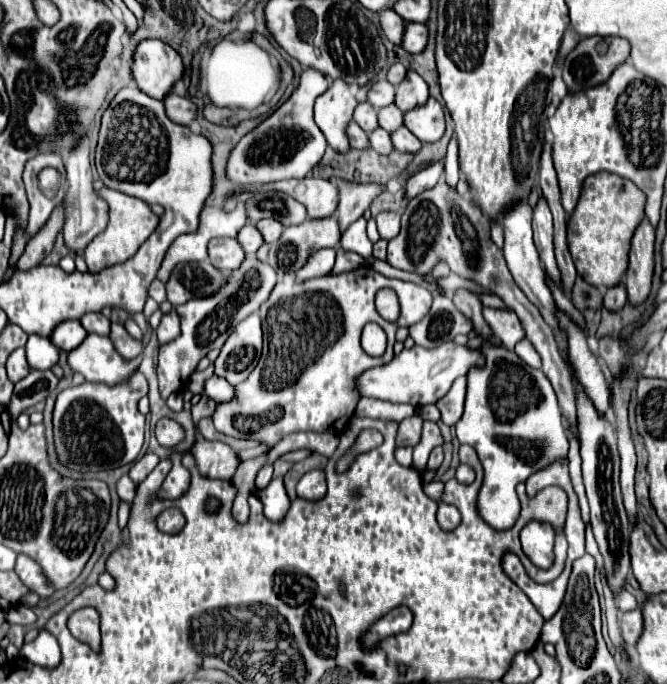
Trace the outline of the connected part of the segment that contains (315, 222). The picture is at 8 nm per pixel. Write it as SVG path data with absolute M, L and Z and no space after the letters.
M306 219L306 223L286 227L282 237L270 245L268 263L274 267L278 277L296 273L302 269L310 255L322 247L336 247L340 241L338 221L328 219Z

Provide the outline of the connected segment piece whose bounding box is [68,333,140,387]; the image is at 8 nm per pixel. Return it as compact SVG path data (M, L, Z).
M90 333L84 343L68 353L68 365L92 383L118 385L138 371L140 359L122 359L108 337Z

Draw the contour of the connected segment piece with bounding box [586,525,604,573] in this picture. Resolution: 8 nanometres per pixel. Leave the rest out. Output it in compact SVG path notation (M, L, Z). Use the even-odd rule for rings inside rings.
M586 525L586 553L590 553L590 555L596 559L598 569L602 569L602 573L604 573L602 555L600 555L600 551L598 551L598 543L596 543L596 539L594 539L594 533L592 533L592 527L590 527L590 525Z

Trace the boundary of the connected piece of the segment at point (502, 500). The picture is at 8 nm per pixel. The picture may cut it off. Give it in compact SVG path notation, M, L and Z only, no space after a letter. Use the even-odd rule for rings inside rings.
M458 289L454 293L454 305L462 311L462 315L468 315L474 331L484 337L480 347L484 365L472 367L466 375L466 405L462 419L456 423L456 435L460 443L476 449L484 465L484 483L478 495L478 511L482 519L494 529L508 529L520 513L516 485L534 475L534 471L542 471L542 467L548 467L558 459L566 459L568 455L562 411L558 411L554 389L540 369L532 369L522 363L514 351L490 341L494 333L486 327L486 321L482 319L482 303L472 291Z

